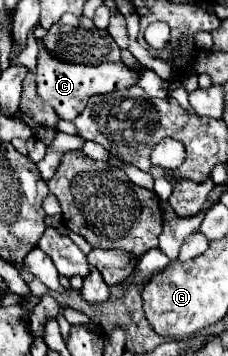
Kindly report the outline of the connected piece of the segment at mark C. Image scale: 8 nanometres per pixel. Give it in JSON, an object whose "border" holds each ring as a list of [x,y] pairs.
{"border":[[[38,40],[38,66],[36,66],[36,82],[38,82],[38,96],[48,102],[56,114],[64,120],[74,120],[82,108],[86,108],[86,100],[96,94],[108,94],[114,90],[130,88],[138,82],[138,72],[130,70],[124,62],[118,64],[98,64],[98,66],[84,66],[84,64],[62,64],[62,60],[54,60],[42,42]]]}

